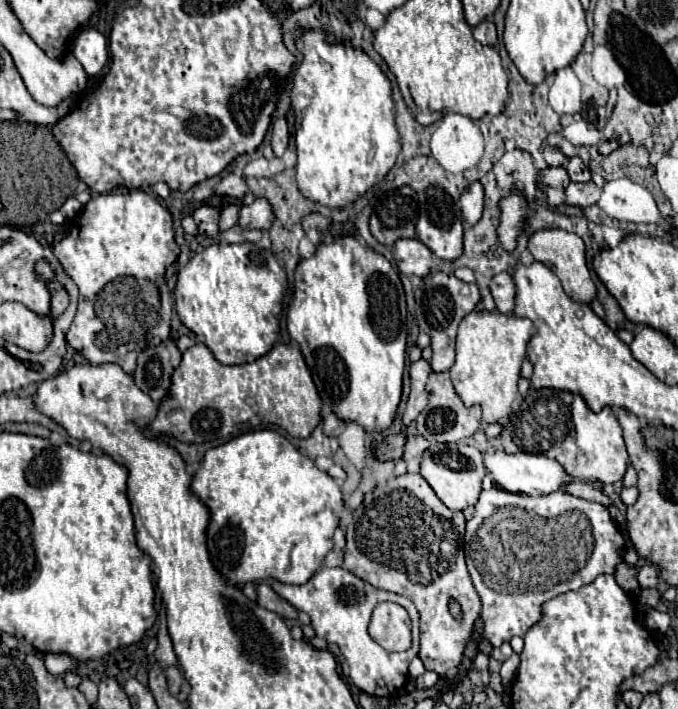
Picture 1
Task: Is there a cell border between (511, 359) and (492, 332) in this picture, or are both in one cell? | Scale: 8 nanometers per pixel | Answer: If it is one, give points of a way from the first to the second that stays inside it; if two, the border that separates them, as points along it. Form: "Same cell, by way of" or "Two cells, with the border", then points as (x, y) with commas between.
Same cell, by way of (494, 348)

